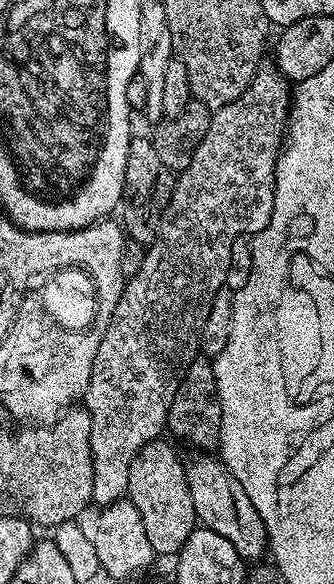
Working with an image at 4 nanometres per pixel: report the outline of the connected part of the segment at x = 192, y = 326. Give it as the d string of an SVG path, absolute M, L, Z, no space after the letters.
M258 68L257 74L251 79L247 89L239 95L239 99L227 103L213 113L211 127L207 127L207 135L203 135L199 147L195 147L195 151L191 155L191 163L187 163L187 167L176 174L169 206L166 207L165 214L161 217L161 224L157 226L157 237L153 240L153 244L146 248L145 258L134 268L137 270L134 271L133 278L130 281L128 278L124 282L119 303L107 323L107 331L100 334L101 342L99 340L96 342L95 363L87 375L87 384L83 389L83 408L89 412L91 419L91 459L93 460L93 497L91 501L94 506L104 507L126 496L129 487L129 472L135 455L147 442L156 441L162 436L169 419L169 408L175 399L175 391L179 391L181 376L185 374L193 358L198 356L201 328L207 319L207 311L211 307L215 295L225 285L227 267L231 267L231 243L235 243L235 239L242 235L261 234L271 219L271 211L276 206L277 157L281 153L283 138L287 133L291 85L276 68L265 68Z

